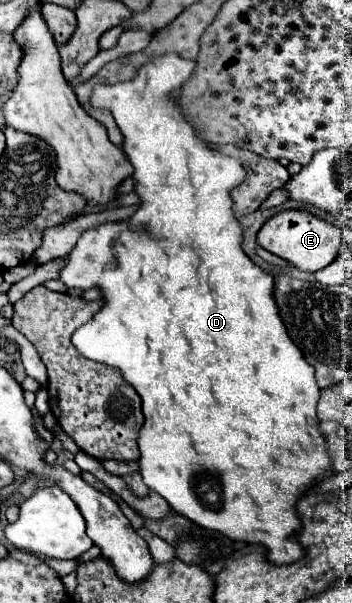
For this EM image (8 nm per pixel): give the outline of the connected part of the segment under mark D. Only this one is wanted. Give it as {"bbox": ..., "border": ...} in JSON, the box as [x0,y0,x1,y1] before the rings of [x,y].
{"bbox":[59,53,331,565],"border":[[[163,53],[163,55],[151,57],[147,63],[139,65],[135,77],[129,81],[121,81],[121,83],[113,83],[113,85],[111,83],[95,85],[89,103],[95,109],[107,109],[115,117],[115,121],[123,133],[121,149],[133,165],[131,177],[135,181],[135,193],[139,195],[141,203],[139,203],[139,209],[129,219],[125,219],[121,225],[103,223],[103,225],[85,229],[81,233],[77,245],[73,247],[73,251],[65,257],[65,265],[59,273],[59,279],[65,283],[67,289],[79,289],[79,291],[99,289],[101,291],[103,307],[83,327],[79,327],[73,333],[71,343],[83,357],[119,369],[121,377],[139,393],[139,397],[143,401],[143,415],[145,415],[145,423],[141,427],[141,437],[139,437],[139,449],[141,449],[139,463],[141,463],[141,475],[143,475],[145,485],[151,491],[159,493],[171,505],[171,509],[175,513],[191,519],[193,523],[197,523],[205,529],[219,531],[233,541],[261,543],[269,549],[267,557],[271,563],[287,565],[287,563],[299,561],[303,557],[301,555],[303,549],[297,543],[297,537],[293,537],[301,527],[301,521],[295,515],[295,503],[297,503],[299,495],[315,483],[315,477],[323,475],[331,465],[331,459],[325,453],[325,443],[323,443],[323,435],[319,431],[319,419],[315,413],[321,389],[315,381],[315,369],[303,359],[303,353],[297,349],[297,345],[293,345],[291,337],[285,333],[285,325],[281,321],[277,301],[273,297],[275,277],[267,275],[261,267],[257,267],[241,249],[243,231],[241,231],[241,223],[237,221],[237,217],[233,213],[233,199],[231,199],[231,191],[245,181],[245,169],[243,169],[241,161],[235,157],[227,157],[219,151],[213,151],[205,141],[201,141],[201,137],[197,137],[197,131],[193,129],[193,125],[189,125],[189,121],[185,121],[185,113],[181,113],[181,109],[177,109],[177,97],[173,91],[181,91],[181,85],[185,85],[185,81],[193,75],[195,65],[197,65],[195,61],[183,59],[177,53]]]}

